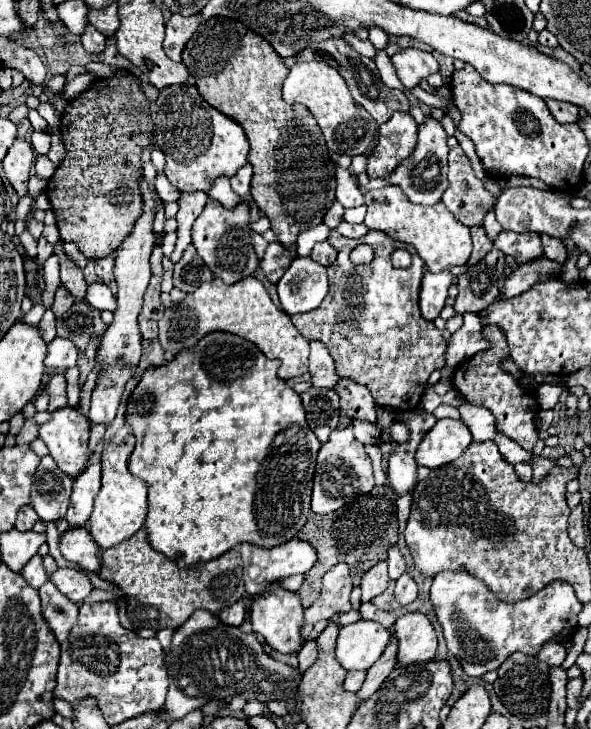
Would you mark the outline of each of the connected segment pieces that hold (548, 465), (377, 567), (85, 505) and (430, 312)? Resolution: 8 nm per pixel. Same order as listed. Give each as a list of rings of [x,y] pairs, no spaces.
[[[532,454],[532,468],[534,468],[534,482],[538,482],[540,478],[544,478],[546,476],[546,472],[548,470],[552,470],[552,466],[554,466],[554,462],[550,462],[550,460],[544,460],[542,456],[538,456],[538,454]]]
[[[378,562],[372,566],[372,570],[368,570],[362,578],[362,598],[372,600],[376,594],[380,594],[386,586],[388,586],[388,572],[386,572],[386,562]]]
[[[100,462],[88,464],[88,468],[74,480],[72,486],[72,498],[66,512],[66,520],[72,528],[86,526],[90,514],[92,514],[92,502],[100,490]]]
[[[426,272],[420,284],[420,312],[426,320],[434,320],[440,316],[444,302],[448,298],[448,286],[452,284],[450,272]]]

